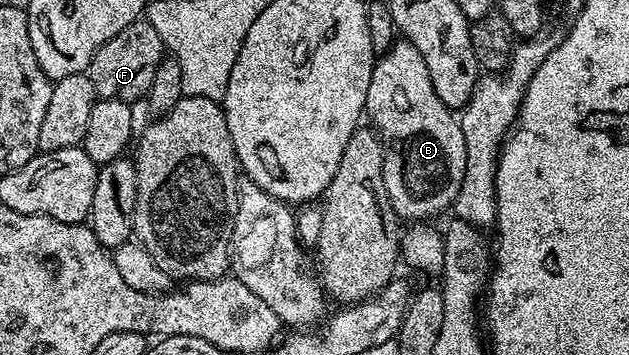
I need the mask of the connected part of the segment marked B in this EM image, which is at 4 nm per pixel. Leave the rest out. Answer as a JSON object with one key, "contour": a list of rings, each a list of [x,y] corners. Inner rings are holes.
{"contour":[[[404,38],[395,39],[392,47],[375,59],[372,82],[368,82],[365,115],[382,140],[384,188],[395,217],[402,222],[430,222],[445,208],[447,211],[453,205],[456,194],[460,194],[460,186],[464,182],[464,134],[459,117],[451,108],[444,106],[440,98],[436,98],[428,66],[424,66],[424,58],[420,58],[420,50],[416,50],[412,42]]]}

